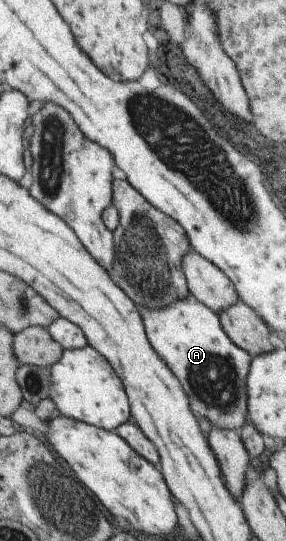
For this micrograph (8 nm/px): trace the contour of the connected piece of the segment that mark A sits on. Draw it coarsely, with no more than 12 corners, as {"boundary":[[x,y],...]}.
{"boundary":[[191,295],[140,306],[197,418],[239,431],[254,357]]}

